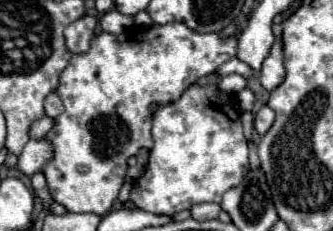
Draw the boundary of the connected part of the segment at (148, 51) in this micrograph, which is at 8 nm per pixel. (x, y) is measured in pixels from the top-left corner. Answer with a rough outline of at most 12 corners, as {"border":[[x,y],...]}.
{"border":[[182,22],[100,32],[60,76],[44,176],[106,214],[154,108],[236,56]]}

